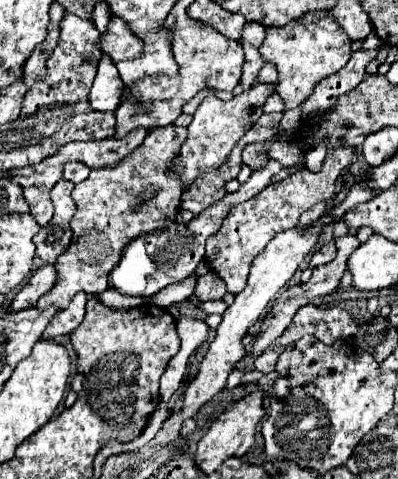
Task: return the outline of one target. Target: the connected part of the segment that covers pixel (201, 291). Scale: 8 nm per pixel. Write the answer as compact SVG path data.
M209 272L205 276L199 276L197 278L197 286L195 286L195 296L199 300L221 300L225 296L227 288L225 288L225 282L215 274L215 272Z

